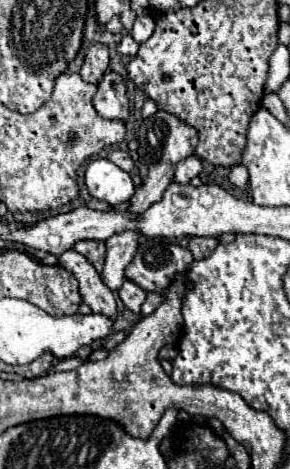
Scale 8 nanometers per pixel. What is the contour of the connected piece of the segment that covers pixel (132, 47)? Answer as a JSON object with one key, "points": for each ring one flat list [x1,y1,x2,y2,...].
{"points":[[124,35,124,37,122,37,122,41,118,43,118,53,134,57,134,55,138,53,138,47,140,47,140,45,138,45,130,35]]}

